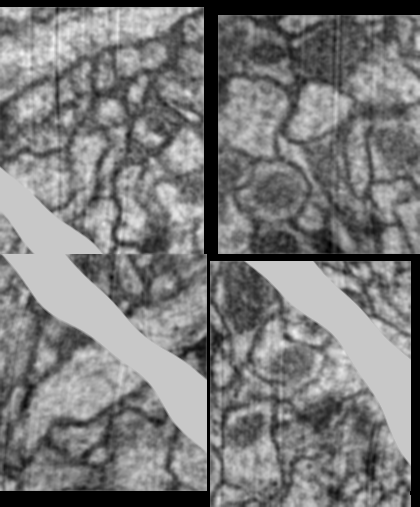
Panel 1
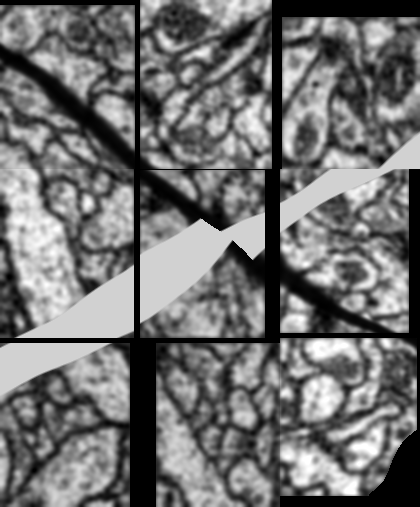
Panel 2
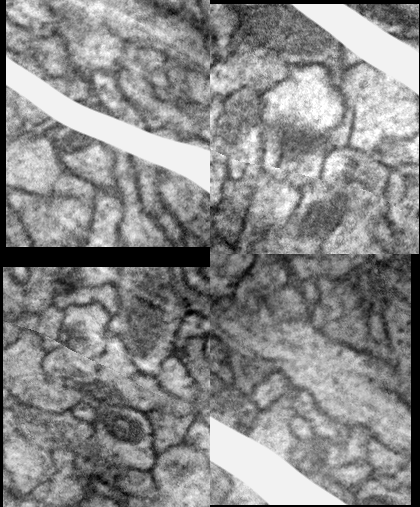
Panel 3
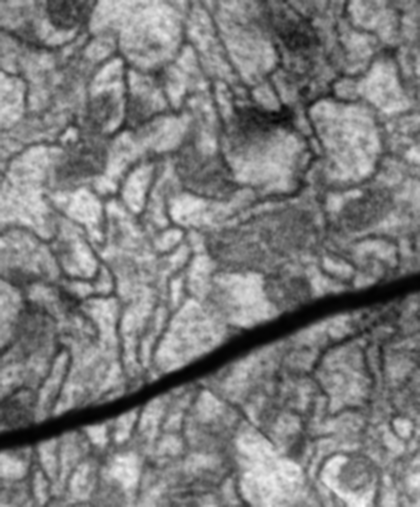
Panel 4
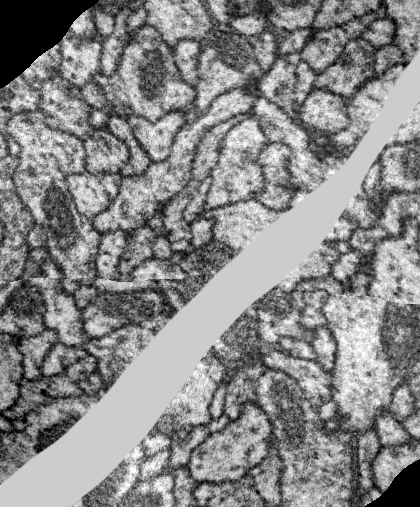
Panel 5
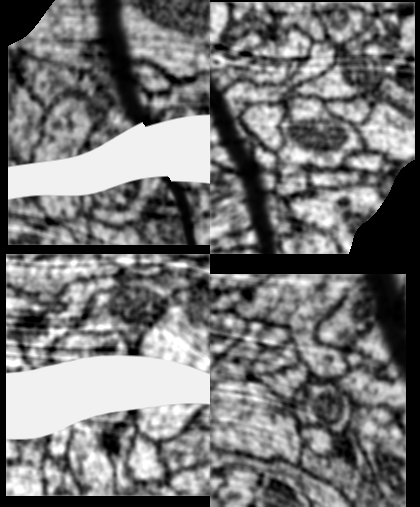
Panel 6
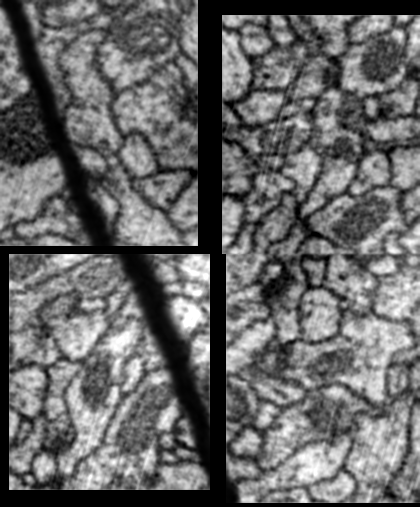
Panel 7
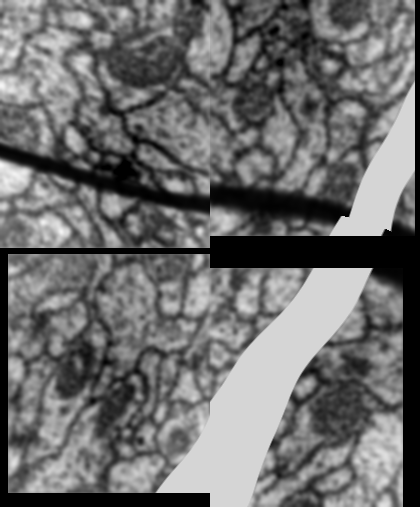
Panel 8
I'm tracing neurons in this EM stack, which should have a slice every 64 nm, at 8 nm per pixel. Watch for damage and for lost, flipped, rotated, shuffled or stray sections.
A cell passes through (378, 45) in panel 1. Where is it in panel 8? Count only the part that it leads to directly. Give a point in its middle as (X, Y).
(203, 291)

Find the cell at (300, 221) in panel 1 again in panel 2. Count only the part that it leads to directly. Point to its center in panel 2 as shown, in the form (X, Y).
(191, 71)

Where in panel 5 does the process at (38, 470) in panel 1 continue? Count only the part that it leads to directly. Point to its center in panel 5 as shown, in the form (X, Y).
(277, 302)

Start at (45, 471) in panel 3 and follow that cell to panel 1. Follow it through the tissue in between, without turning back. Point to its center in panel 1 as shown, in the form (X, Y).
(339, 466)

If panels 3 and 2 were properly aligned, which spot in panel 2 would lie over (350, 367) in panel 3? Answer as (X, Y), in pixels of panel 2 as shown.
(20, 235)

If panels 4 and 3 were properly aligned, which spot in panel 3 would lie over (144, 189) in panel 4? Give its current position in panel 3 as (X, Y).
(185, 376)

